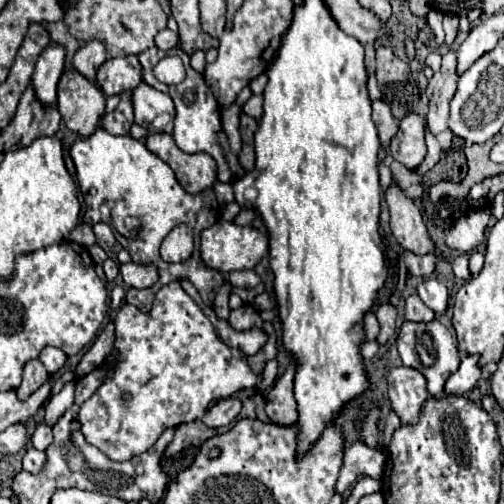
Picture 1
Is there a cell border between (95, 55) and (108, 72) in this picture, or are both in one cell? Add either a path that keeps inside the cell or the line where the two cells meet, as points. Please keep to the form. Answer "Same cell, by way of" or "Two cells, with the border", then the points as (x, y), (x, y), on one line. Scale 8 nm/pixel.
Two cells, with the border (95, 81), (98, 68), (107, 60), (108, 56)

